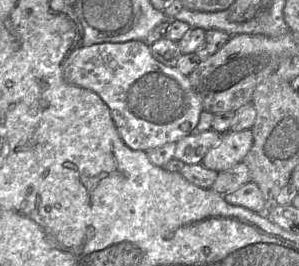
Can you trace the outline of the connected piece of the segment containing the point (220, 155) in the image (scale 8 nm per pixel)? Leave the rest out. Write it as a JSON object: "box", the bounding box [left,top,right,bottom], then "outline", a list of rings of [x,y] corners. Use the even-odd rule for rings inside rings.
{"box":[201,130,252,172],"outline":[[[252,130],[228,131],[221,136],[220,142],[206,153],[201,164],[217,172],[227,171],[241,163],[252,146]]]}

